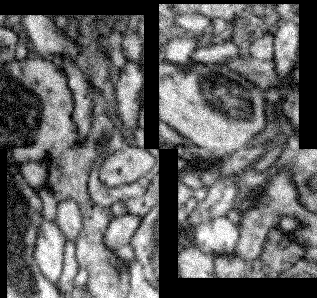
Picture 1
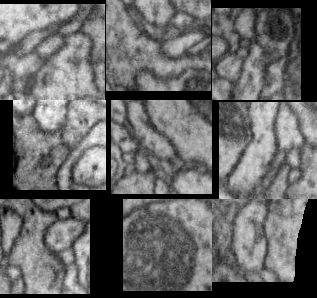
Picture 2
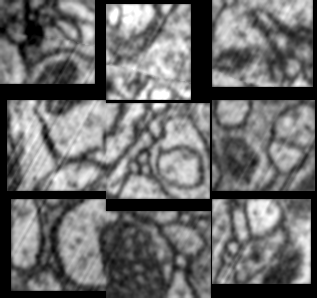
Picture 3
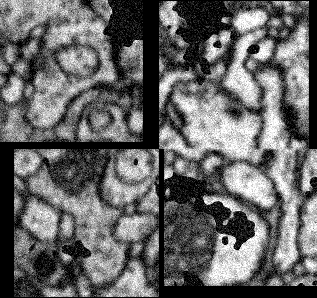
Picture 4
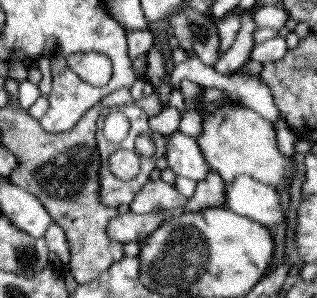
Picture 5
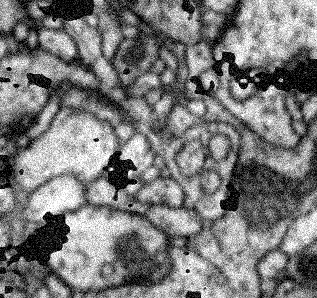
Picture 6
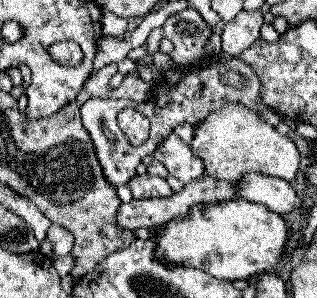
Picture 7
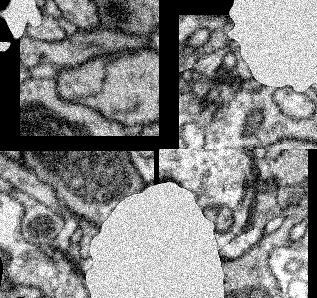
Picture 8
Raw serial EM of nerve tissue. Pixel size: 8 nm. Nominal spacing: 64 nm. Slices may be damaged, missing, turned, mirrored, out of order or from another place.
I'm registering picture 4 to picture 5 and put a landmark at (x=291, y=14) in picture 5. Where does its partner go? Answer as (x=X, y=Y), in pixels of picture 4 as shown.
(x=282, y=14)

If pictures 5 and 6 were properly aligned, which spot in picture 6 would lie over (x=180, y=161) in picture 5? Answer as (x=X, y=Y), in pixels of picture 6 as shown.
(x=141, y=156)

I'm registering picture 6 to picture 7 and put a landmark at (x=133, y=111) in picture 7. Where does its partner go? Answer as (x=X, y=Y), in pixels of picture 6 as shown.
(x=186, y=140)

